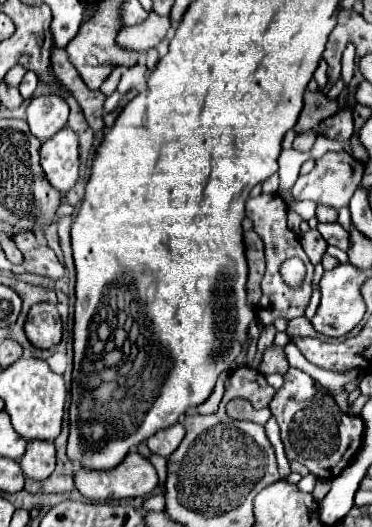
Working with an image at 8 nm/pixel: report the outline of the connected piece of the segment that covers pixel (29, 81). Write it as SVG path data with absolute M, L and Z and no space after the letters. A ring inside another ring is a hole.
M28 71L28 73L24 75L20 87L18 87L18 89L20 89L20 95L22 95L24 99L30 99L30 97L34 95L34 91L36 91L36 83L38 83L38 77L34 77L32 71Z

